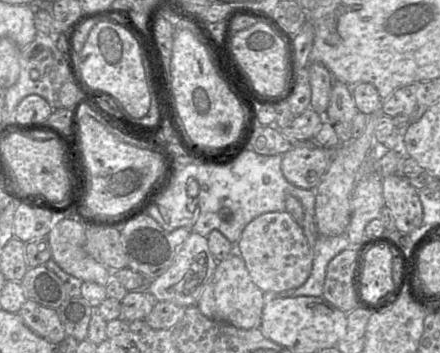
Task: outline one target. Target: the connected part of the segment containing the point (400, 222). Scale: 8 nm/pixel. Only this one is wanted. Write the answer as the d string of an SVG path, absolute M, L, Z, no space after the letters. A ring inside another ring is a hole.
M397 174L382 179L384 205L393 215L396 230L411 234L423 224L418 190Z

